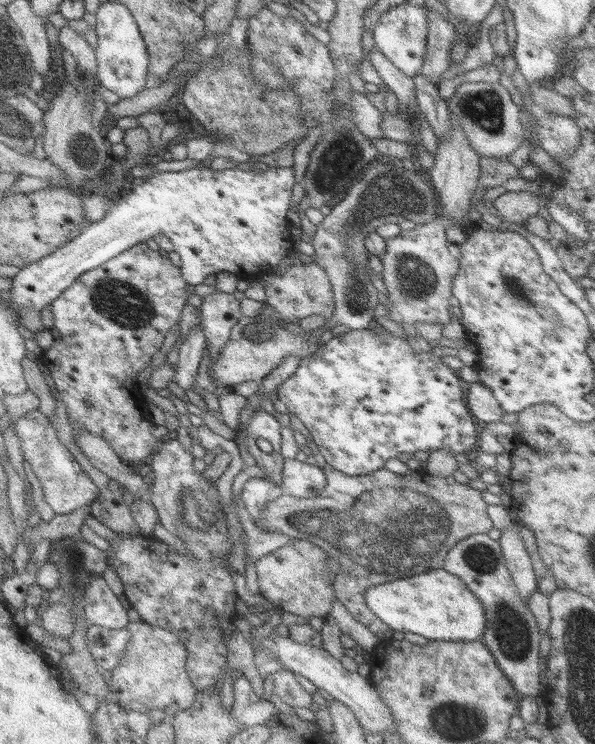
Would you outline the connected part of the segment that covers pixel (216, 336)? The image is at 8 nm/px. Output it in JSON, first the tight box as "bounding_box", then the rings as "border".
{"bounding_box":[199,290,240,362],"border":[[[215,290],[201,299],[199,315],[208,345],[205,354],[208,354],[211,362],[229,339],[231,328],[239,319],[240,302],[235,300],[232,294]]]}

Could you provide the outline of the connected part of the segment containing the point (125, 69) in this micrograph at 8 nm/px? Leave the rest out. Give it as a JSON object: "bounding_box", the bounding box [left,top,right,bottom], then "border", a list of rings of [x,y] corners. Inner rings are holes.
{"bounding_box":[94,2,149,98],"border":[[[118,2],[101,3],[95,16],[96,44],[94,58],[96,76],[94,83],[107,88],[117,98],[131,98],[136,92],[146,88],[145,77],[149,60],[136,21],[131,13]]]}

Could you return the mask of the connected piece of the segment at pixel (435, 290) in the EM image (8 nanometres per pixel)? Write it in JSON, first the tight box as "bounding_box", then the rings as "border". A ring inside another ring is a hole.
{"bounding_box":[377,214,471,326],"border":[[[467,214],[461,218],[446,220],[438,216],[436,220],[415,225],[409,231],[400,231],[397,236],[386,239],[385,253],[377,257],[382,264],[381,280],[387,295],[383,300],[383,310],[398,326],[426,322],[445,326],[450,321],[448,304],[451,298],[451,281],[458,272],[458,260],[447,251],[449,242],[444,233],[445,225],[462,227],[471,221]]]}

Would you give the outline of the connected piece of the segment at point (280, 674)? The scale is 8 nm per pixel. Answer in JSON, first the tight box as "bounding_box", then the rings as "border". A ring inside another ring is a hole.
{"bounding_box":[271,669,311,709],"border":[[[279,669],[272,673],[271,680],[272,694],[276,694],[287,706],[293,709],[302,706],[308,708],[311,705],[311,694],[295,681],[293,673]]]}

